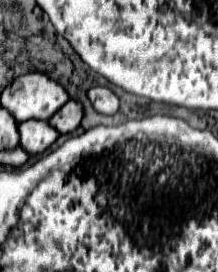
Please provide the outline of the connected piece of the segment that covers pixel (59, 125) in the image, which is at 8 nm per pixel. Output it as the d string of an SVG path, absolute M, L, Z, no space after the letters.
M69 101L69 103L63 105L61 111L57 111L49 119L49 125L53 125L53 129L57 129L59 133L71 133L81 123L81 117L83 117L81 105L77 101Z

